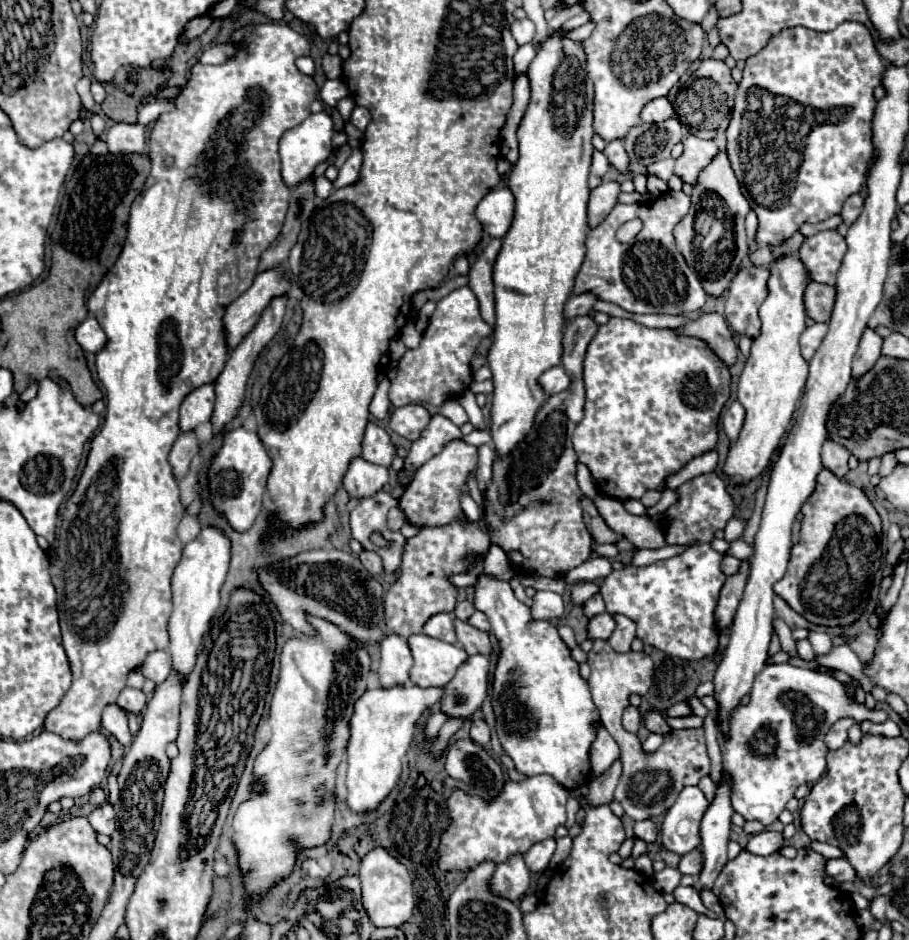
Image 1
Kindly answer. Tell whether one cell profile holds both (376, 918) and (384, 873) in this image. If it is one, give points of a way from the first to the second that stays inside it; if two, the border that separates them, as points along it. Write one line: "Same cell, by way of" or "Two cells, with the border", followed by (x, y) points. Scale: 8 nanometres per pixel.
Same cell, by way of (379, 896)

